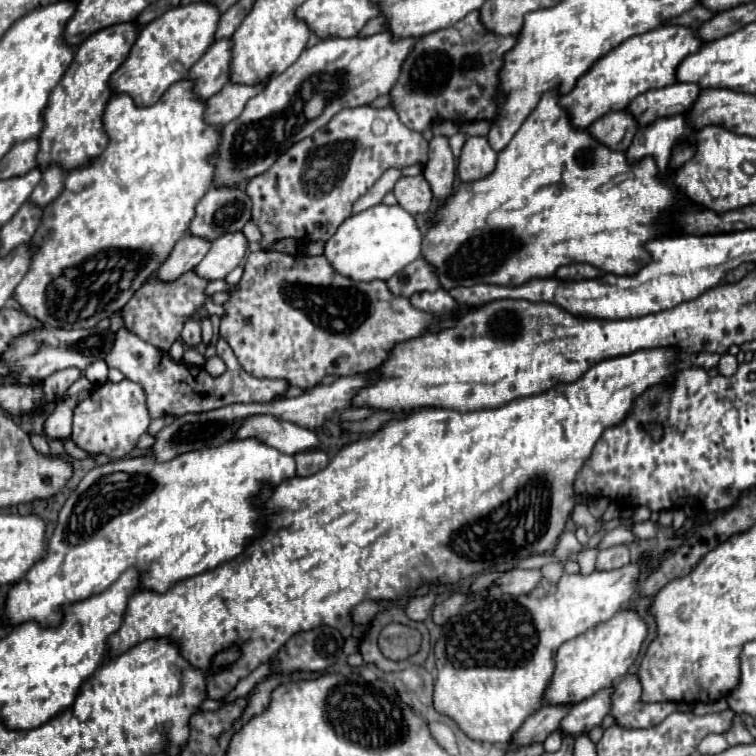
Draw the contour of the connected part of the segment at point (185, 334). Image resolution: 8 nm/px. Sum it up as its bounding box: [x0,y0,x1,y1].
[181,319,201,347]

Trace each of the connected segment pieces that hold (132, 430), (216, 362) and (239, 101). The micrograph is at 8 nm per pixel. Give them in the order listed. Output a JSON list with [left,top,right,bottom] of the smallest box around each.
[[71,379,151,459],[205,355,225,377],[207,83,265,127]]

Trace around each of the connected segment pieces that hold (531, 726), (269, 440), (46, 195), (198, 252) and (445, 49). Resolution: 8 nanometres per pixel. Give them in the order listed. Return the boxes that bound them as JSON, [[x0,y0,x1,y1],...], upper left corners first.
[[509,703,571,749],[237,415,321,455],[31,167,65,207],[155,235,211,283],[389,11,513,133]]

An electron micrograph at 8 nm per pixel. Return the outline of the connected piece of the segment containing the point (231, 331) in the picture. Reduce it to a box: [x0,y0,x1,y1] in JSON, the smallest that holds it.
[221,251,435,387]

